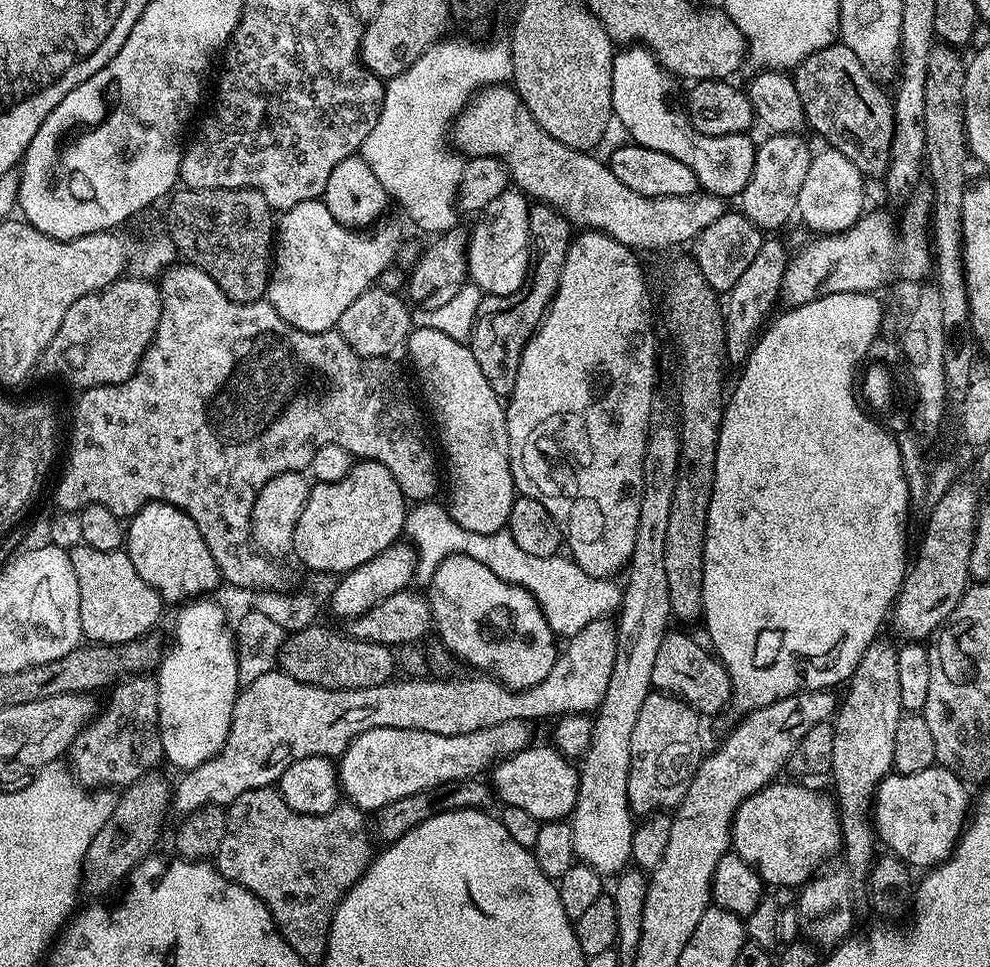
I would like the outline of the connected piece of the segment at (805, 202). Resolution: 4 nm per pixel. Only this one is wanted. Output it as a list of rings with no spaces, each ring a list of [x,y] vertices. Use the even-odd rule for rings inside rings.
[[[825,147],[824,152],[817,151],[810,162],[810,170],[806,174],[806,179],[802,181],[802,191],[798,194],[798,206],[796,207],[799,219],[804,219],[804,224],[808,228],[813,228],[816,234],[831,234],[833,232],[844,232],[850,226],[854,226],[860,221],[861,216],[866,211],[864,205],[864,184],[866,177],[838,150]]]

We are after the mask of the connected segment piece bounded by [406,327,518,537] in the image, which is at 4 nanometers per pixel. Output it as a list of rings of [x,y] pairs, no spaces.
[[[415,327],[408,335],[407,348],[428,404],[434,412],[440,440],[439,444],[437,438],[438,446],[444,452],[443,456],[441,450],[450,478],[449,512],[463,529],[477,536],[502,532],[507,527],[510,509],[518,493],[509,470],[509,435],[506,433],[505,407],[501,399],[494,394],[467,343],[450,338],[444,331]]]

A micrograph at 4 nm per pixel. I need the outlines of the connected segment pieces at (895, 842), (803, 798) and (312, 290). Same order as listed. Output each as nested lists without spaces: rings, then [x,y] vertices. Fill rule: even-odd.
[[[933,766],[919,774],[889,774],[876,790],[874,823],[879,843],[916,870],[931,870],[949,860],[970,816],[965,781],[948,768]]]
[[[773,782],[761,792],[755,792],[742,806],[738,806],[732,819],[732,847],[735,855],[741,856],[768,886],[799,889],[808,883],[829,863],[832,855],[841,851],[840,813],[831,795],[823,796],[812,788],[800,784]]]
[[[323,199],[298,202],[298,206],[287,209],[279,217],[278,231],[274,236],[274,263],[268,281],[266,299],[278,310],[278,314],[290,326],[303,332],[330,332],[339,325],[346,306],[358,298],[367,288],[373,287],[376,280],[399,257],[402,251],[400,228],[396,224],[380,222],[371,230],[345,228],[330,214]]]

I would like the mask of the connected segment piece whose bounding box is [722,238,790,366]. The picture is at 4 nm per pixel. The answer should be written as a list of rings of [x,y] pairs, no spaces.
[[[765,239],[756,257],[750,261],[749,268],[726,293],[726,303],[722,311],[724,313],[724,355],[729,365],[743,365],[751,354],[753,344],[756,343],[765,324],[773,315],[772,307],[780,300],[780,287],[789,259],[790,252],[784,249],[782,241]]]

